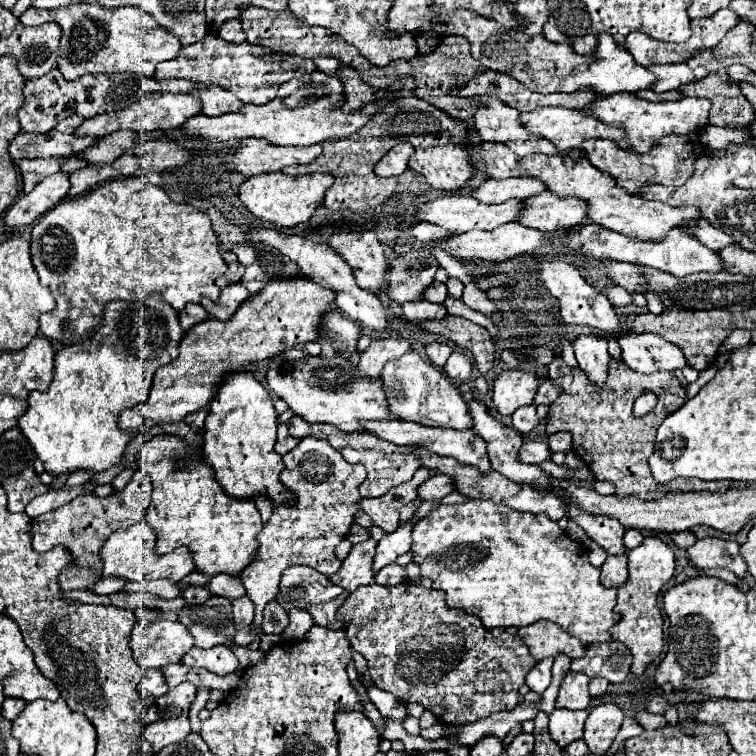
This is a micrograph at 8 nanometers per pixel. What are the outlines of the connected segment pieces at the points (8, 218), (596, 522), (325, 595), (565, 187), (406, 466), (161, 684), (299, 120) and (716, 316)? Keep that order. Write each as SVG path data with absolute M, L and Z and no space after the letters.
M53 174L47 176L43 182L39 182L33 192L21 196L5 214L3 222L9 228L15 226L27 226L33 224L39 216L43 216L47 210L51 210L57 202L61 202L67 196L69 174Z
M571 510L571 520L575 520L579 526L583 526L583 530L601 546L605 548L605 552L619 556L619 554L627 554L627 548L623 544L623 526L619 522L615 522L613 518L603 518L603 516L589 516L589 514L575 514L575 510Z
M291 566L283 572L279 582L279 594L275 600L285 612L303 610L307 604L321 604L337 598L343 588L329 582L327 576L311 570L309 566Z
M483 142L483 162L487 166L487 178L503 180L503 178L513 178L513 176L529 176L541 180L549 192L561 198L581 198L589 204L587 208L587 218L607 230L619 232L619 234L635 234L635 238L663 238L667 230L681 226L689 218L699 218L697 210L691 206L667 206L663 202L653 202L645 198L637 198L627 194L623 188L615 184L615 178L609 174L603 174L601 170L595 170L587 158L567 158L563 154L529 154L525 158L517 158L515 154L497 142Z
M343 448L343 458L367 468L367 478L359 486L359 494L365 498L375 498L387 494L393 486L399 486L413 478L421 468L421 460L415 452L395 452L383 454L375 450L353 450Z
M151 668L151 670L147 670L147 672L143 674L143 678L141 678L141 682L139 682L139 690L145 690L145 692L149 692L149 694L153 694L153 696L163 696L169 688L167 688L167 684L165 684L163 672L161 672L159 668Z
M317 70L313 74L305 74L301 78L289 80L287 84L281 84L277 98L265 106L245 104L239 112L227 112L215 118L197 114L183 124L183 132L191 138L203 138L207 142L227 142L237 138L265 138L275 146L313 146L327 138L337 140L337 138L347 138L355 134L371 118L371 112L375 112L375 108L383 108L385 104L389 104L389 100L385 98L379 104L367 104L359 112L345 114L341 112L341 108L335 108L339 98L343 98L341 80L337 76L333 76L333 80L327 80L327 78L331 76Z
M675 306L665 308L663 314L655 316L651 312L639 314L633 320L633 332L657 332L667 342L673 342L682 351L689 366L703 371L711 366L719 352L719 346L729 338L729 334L735 330L735 318L729 310L677 310Z

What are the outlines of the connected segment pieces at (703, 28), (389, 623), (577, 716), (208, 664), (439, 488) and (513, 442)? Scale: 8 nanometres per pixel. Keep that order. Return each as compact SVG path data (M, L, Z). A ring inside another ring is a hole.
M727 8L727 10L719 10L717 14L709 16L709 18L701 18L701 20L693 20L693 36L691 40L685 44L687 50L695 48L713 48L717 44L717 38L721 40L725 36L725 32L729 30L729 20L731 20L731 28L735 28L739 24L739 16Z
M413 582L397 586L367 584L347 596L339 606L337 618L347 622L347 640L351 648L361 652L367 660L369 676L375 686L395 694L403 702L419 702L425 710L433 712L439 722L471 724L479 718L487 718L493 712L513 710L519 698L519 686L525 684L527 672L537 664L525 644L517 644L509 632L491 636L475 616L451 610L443 602L441 590L425 590Z
M553 710L549 716L551 738L565 748L567 744L583 738L583 722L587 718L585 710Z
M213 646L209 650L205 648L193 648L189 650L183 660L181 660L183 666L199 666L199 668L205 668L213 674L229 674L229 672L235 672L237 666L239 666L239 660L237 656L227 648L227 646Z
M437 474L435 478L429 478L427 482L423 482L423 486L419 486L419 498L423 500L441 500L451 492L455 492L455 484L445 474Z
M469 400L467 404L469 404L471 416L473 416L473 430L487 442L487 452L489 452L493 470L501 472L503 476L511 478L513 482L527 482L527 484L531 484L531 486L539 486L539 488L547 486L547 478L549 478L547 472L543 472L539 466L525 466L525 464L517 462L517 450L519 450L519 446L521 446L521 434L515 432L513 428L505 426L503 422L497 422L495 418L491 418L483 402Z

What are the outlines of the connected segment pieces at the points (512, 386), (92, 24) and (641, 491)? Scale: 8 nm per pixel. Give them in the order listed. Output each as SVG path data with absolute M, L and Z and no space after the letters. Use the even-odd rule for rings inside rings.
M505 370L493 384L493 404L501 416L511 416L517 408L531 404L539 388L539 380L521 370Z
M73 4L57 10L37 10L27 8L19 16L21 24L43 24L57 22L63 30L59 44L57 68L67 80L75 80L81 74L113 74L113 72L133 72L139 76L153 76L159 62L175 58L181 48L177 36L161 28L151 14L137 6L125 8L105 8L99 4Z
M561 356L549 364L549 378L563 388L561 396L551 404L547 418L547 434L561 430L571 432L573 452L585 460L589 470L597 480L611 482L619 496L637 496L641 500L659 500L667 494L669 486L655 486L649 466L647 466L647 448L649 442L655 442L657 426L665 416L679 410L686 402L685 388L681 386L672 372L663 371L651 375L639 374L627 364L611 360L607 386L591 386L585 374L579 368L569 368L563 364ZM645 392L654 392L657 396L657 408L647 412L643 418L633 414L633 404L637 396Z

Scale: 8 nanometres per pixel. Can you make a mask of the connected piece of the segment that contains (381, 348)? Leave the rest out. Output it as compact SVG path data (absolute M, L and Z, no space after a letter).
M373 340L371 346L361 354L359 360L359 376L361 378L377 378L383 370L383 364L391 358L399 358L409 350L407 340Z

